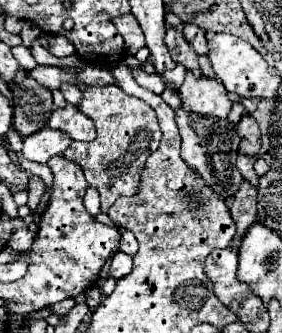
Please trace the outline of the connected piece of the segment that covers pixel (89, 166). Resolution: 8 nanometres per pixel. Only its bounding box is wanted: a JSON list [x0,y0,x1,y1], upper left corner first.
[64,85,160,213]

